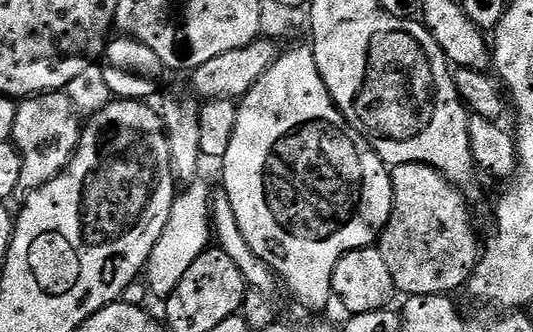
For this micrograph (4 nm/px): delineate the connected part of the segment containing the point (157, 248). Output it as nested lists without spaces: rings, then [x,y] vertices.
[[[197,178],[187,185],[188,188],[179,193],[170,210],[170,218],[166,222],[166,230],[162,230],[162,238],[154,242],[154,250],[150,250],[146,277],[148,288],[159,298],[166,298],[182,282],[186,270],[198,262],[198,258],[213,243],[212,227],[212,196],[213,189],[203,184],[203,179]]]

